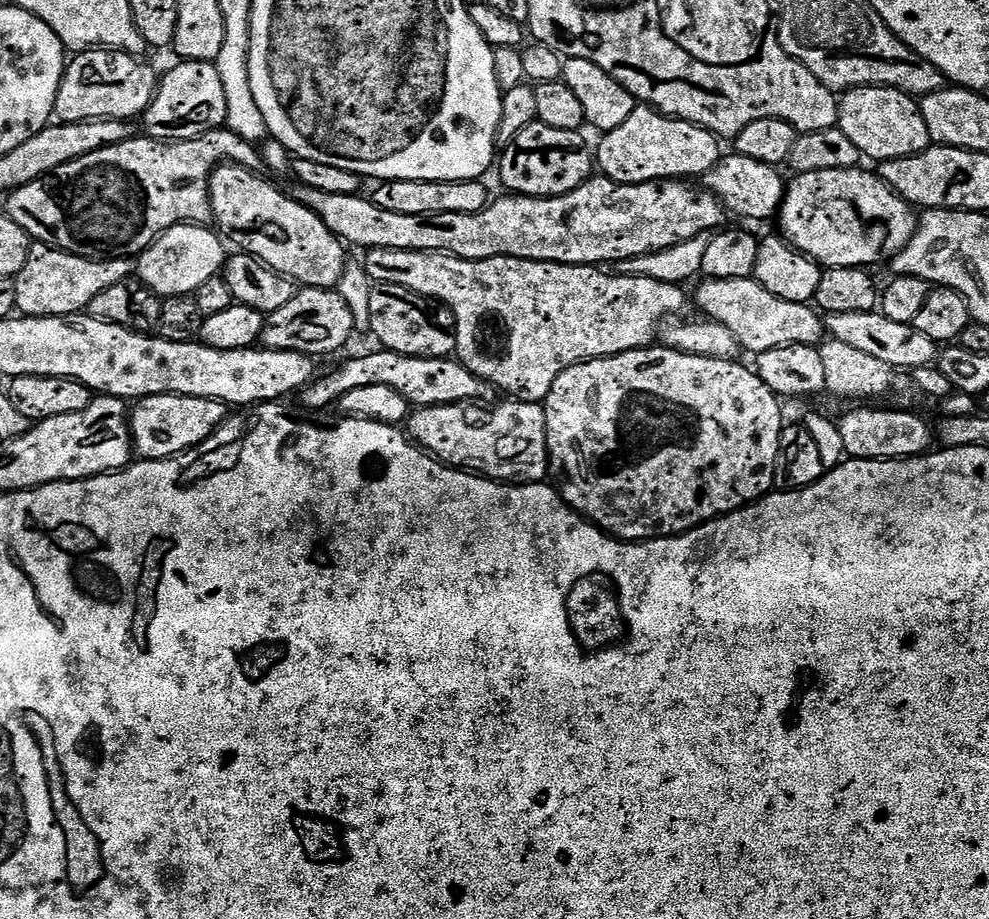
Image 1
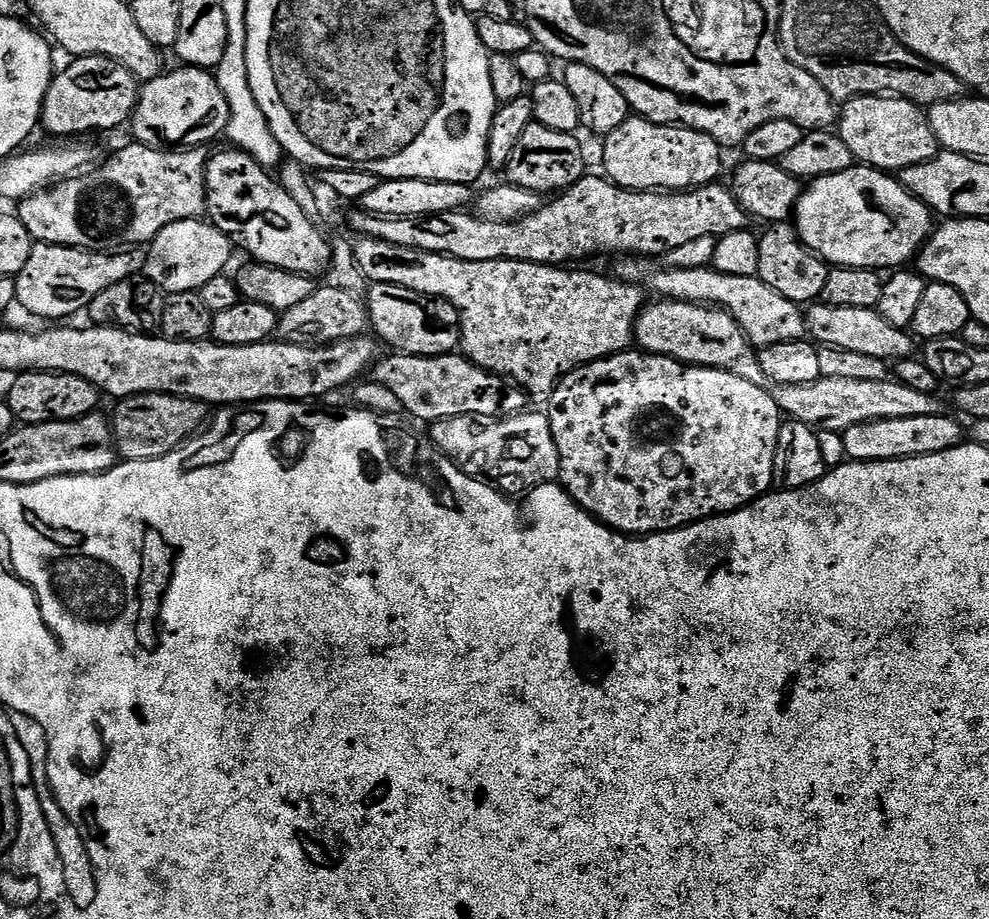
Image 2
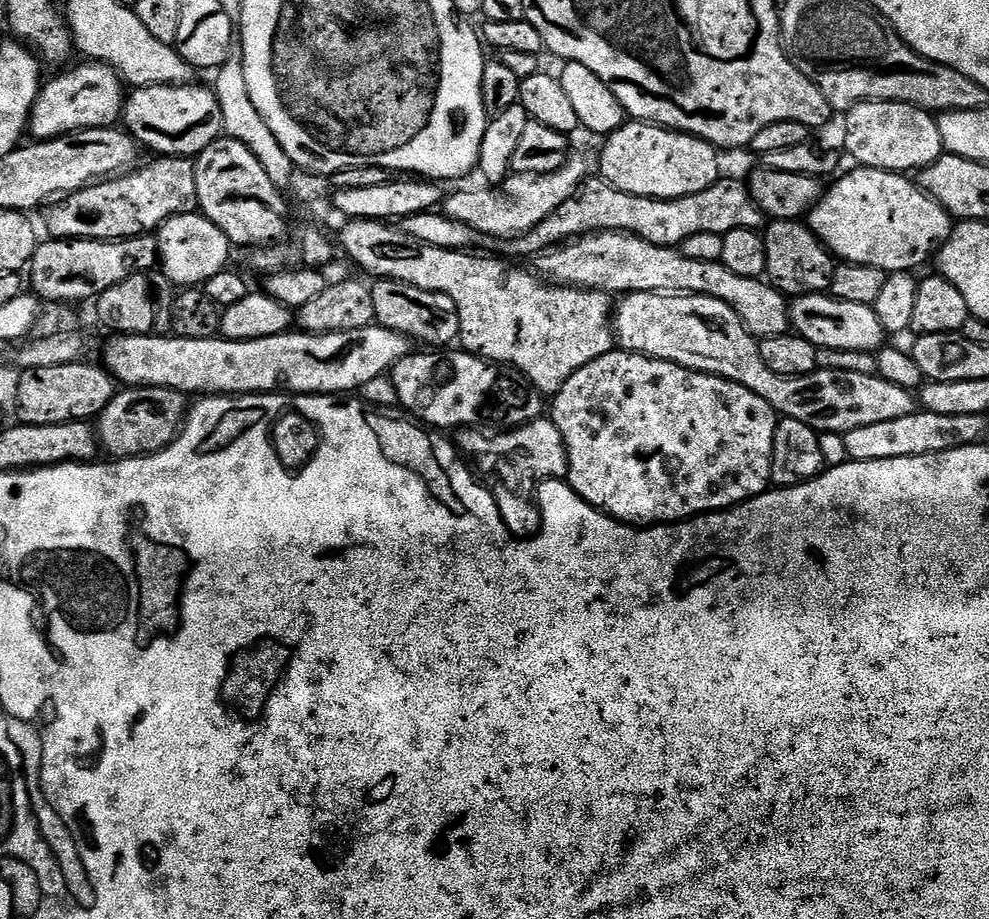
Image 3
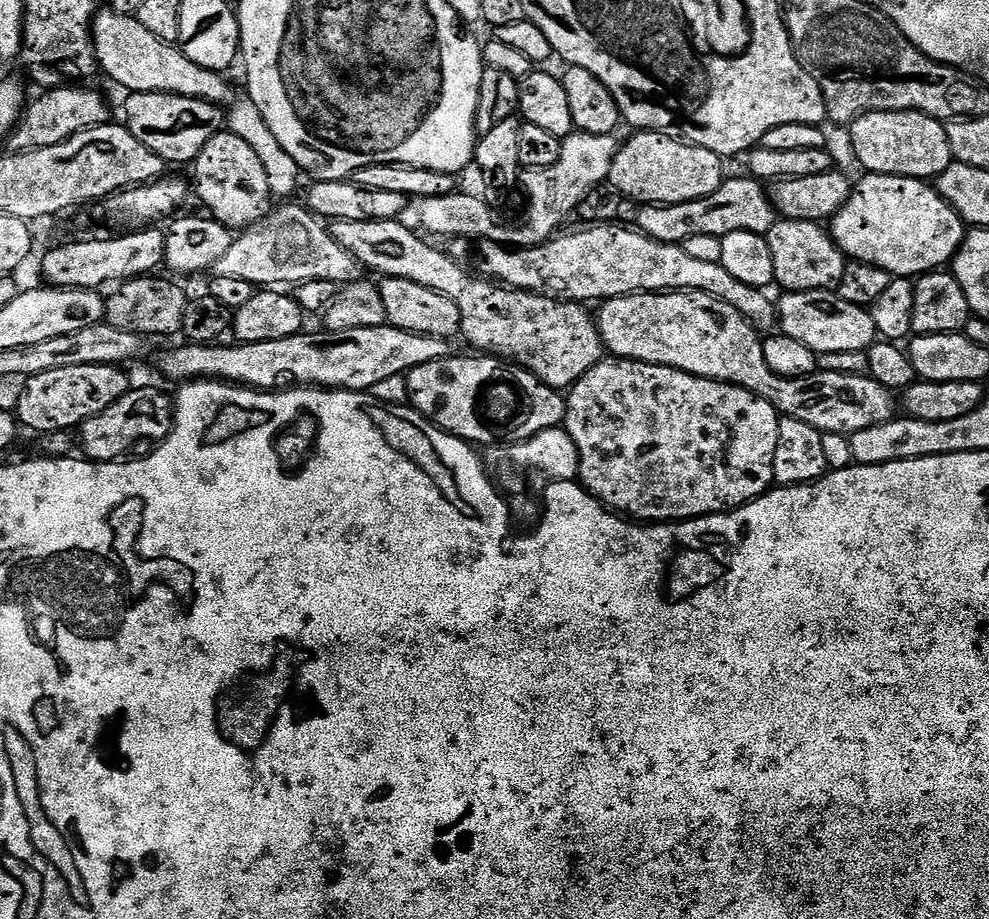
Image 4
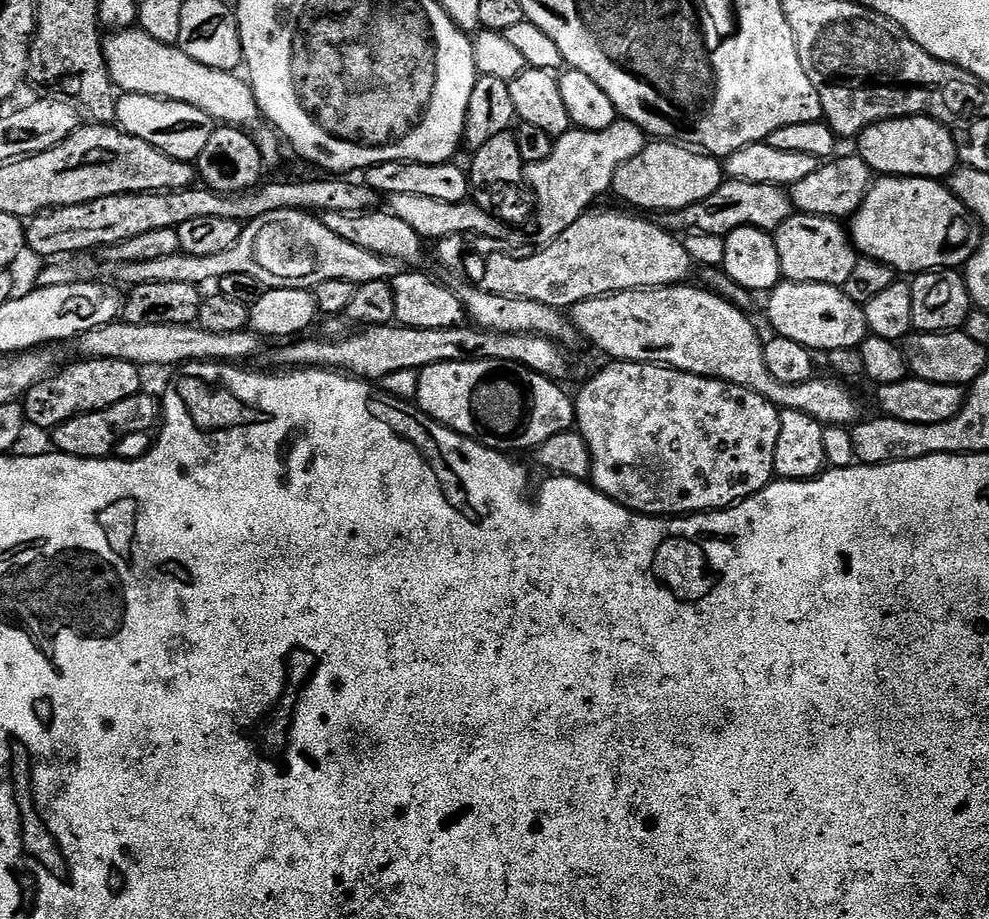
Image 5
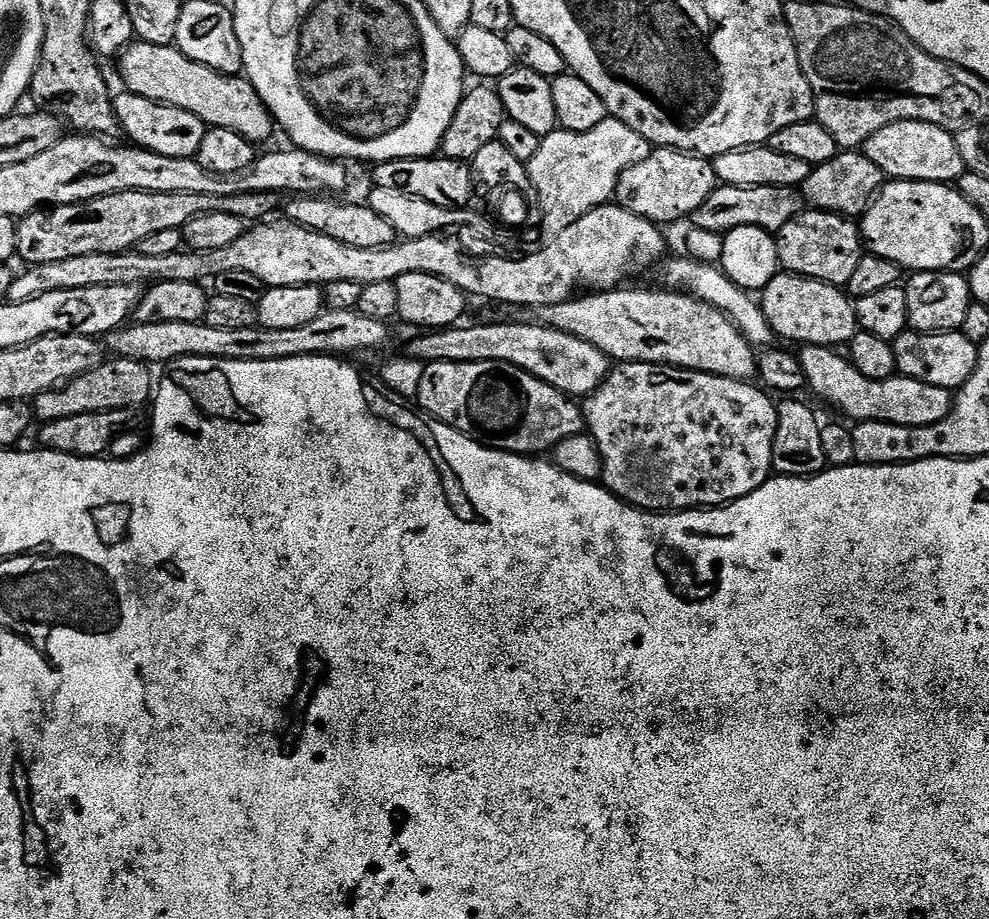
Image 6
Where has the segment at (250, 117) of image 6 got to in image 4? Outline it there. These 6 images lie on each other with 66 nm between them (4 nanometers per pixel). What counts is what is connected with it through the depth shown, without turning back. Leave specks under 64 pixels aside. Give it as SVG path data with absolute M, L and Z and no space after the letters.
M111 10L97 11L92 19L92 45L99 71L105 72L114 83L128 88L129 93L165 92L175 96L193 96L217 106L223 105L224 99L229 99L228 84L221 73L190 62L177 45L154 38L154 34L150 34L150 30L146 30L135 15L123 16L121 12Z

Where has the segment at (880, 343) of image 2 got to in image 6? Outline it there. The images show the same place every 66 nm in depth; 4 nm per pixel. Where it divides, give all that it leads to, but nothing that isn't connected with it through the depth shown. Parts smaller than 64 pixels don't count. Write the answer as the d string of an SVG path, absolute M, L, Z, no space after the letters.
M777 274L762 289L758 303L773 333L779 339L781 336L784 340L797 340L800 346L844 346L858 331L855 303L834 284L823 284L805 276Z

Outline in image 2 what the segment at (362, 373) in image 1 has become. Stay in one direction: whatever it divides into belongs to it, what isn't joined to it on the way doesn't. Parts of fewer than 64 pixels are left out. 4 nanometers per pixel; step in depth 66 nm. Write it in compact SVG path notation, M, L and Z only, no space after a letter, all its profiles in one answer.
M403 354L381 355L370 369L371 383L391 390L398 397L401 409L420 420L435 422L454 416L479 416L481 418L503 418L515 416L527 409L530 397L519 384L494 372L487 372L472 363L463 354L449 354L446 356L405 356Z

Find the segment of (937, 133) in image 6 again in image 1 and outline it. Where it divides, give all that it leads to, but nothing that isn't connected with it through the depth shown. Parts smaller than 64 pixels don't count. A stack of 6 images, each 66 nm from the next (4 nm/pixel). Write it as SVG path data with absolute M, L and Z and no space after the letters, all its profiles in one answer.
M866 86L849 88L839 97L840 113L836 123L858 146L861 157L868 156L875 162L897 160L926 151L932 144L930 130L926 130L926 118L922 118L919 103L897 88Z

